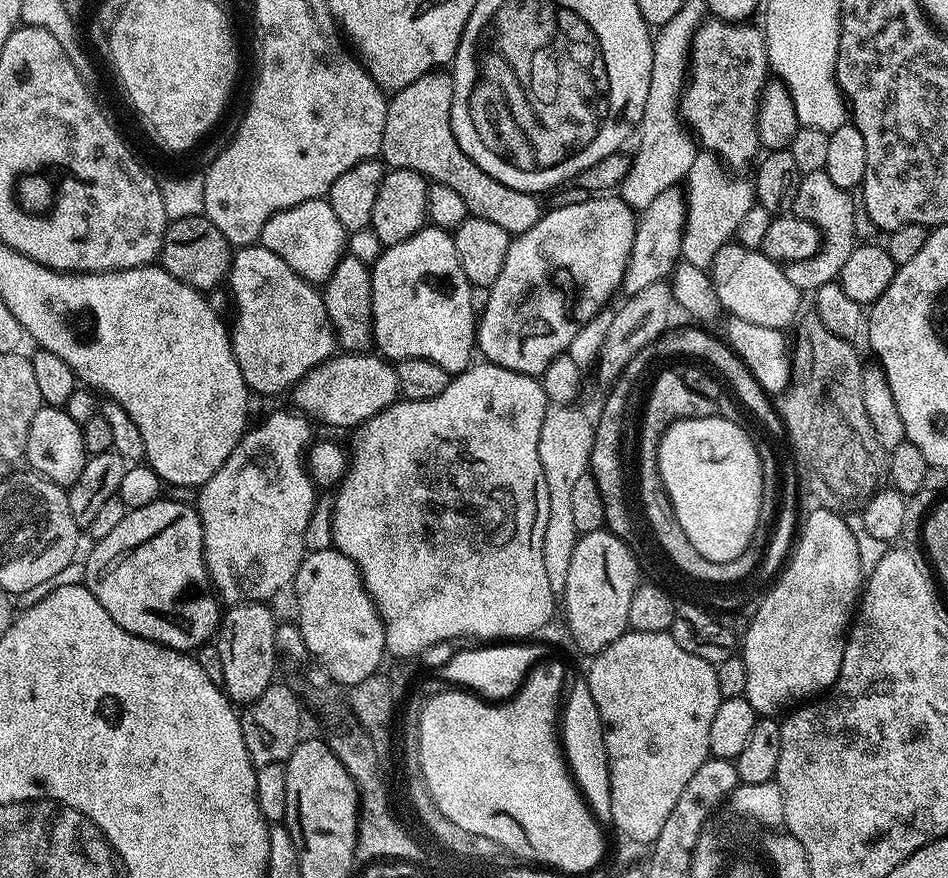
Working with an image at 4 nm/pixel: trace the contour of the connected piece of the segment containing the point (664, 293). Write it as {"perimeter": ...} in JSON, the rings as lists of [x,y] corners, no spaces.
{"perimeter":[[[659,282],[652,286],[646,286],[646,290],[638,290],[638,294],[628,296],[625,304],[620,309],[612,312],[610,330],[602,342],[602,350],[598,361],[600,376],[607,382],[612,382],[621,375],[624,367],[647,344],[652,344],[659,336],[664,335],[668,324],[668,307],[673,307],[672,289],[667,283]]]}

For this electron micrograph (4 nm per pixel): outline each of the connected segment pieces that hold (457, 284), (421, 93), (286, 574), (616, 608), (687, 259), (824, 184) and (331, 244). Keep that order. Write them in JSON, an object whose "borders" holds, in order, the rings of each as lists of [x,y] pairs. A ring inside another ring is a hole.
{"borders":[[[[425,226],[406,242],[387,245],[370,271],[375,351],[392,362],[426,358],[449,374],[465,372],[474,360],[478,310],[472,304],[473,287],[462,274],[452,232]]],[[[433,70],[422,74],[414,78],[410,86],[391,93],[380,147],[383,163],[388,168],[414,170],[431,183],[450,186],[462,194],[462,202],[466,202],[471,215],[492,220],[513,237],[520,236],[540,221],[541,197],[502,186],[498,178],[490,178],[490,174],[486,174],[478,162],[464,153],[452,129],[453,98],[452,73],[448,70]]],[[[295,411],[272,412],[261,424],[253,423],[234,446],[230,458],[205,484],[199,485],[200,497],[194,500],[202,522],[204,561],[208,577],[219,599],[225,605],[243,604],[246,600],[271,601],[275,592],[291,585],[296,579],[300,561],[306,555],[306,526],[312,520],[318,497],[317,485],[306,471],[306,449],[313,443],[313,421]]],[[[601,530],[583,533],[574,546],[574,555],[570,558],[570,570],[566,570],[566,586],[562,593],[562,608],[568,611],[568,620],[572,623],[572,640],[587,654],[601,652],[629,631],[630,602],[634,599],[634,590],[638,583],[636,577],[637,557],[632,549],[624,544],[613,532]]],[[[697,151],[684,179],[687,218],[680,253],[685,263],[707,269],[718,249],[733,239],[746,212],[755,204],[753,185],[730,175],[729,169],[712,152]]],[[[823,172],[803,173],[798,182],[798,190],[794,194],[792,212],[801,216],[818,229],[822,237],[819,253],[803,265],[797,283],[801,289],[815,289],[821,284],[833,283],[839,277],[842,266],[846,266],[846,258],[850,258],[852,249],[858,240],[856,230],[857,201],[852,201],[853,193],[846,188],[834,186],[830,178]]],[[[327,199],[307,200],[298,206],[276,212],[262,226],[259,244],[266,250],[274,250],[294,274],[298,274],[311,284],[323,285],[330,278],[334,266],[346,252],[346,230],[334,215]]]]}

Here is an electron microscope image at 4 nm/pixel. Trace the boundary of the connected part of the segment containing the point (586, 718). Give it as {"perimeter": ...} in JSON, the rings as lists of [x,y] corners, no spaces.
{"perimeter":[[[580,678],[573,685],[572,683],[569,685],[562,704],[560,737],[569,771],[573,775],[577,788],[580,789],[581,795],[588,801],[588,805],[597,821],[609,821],[612,816],[612,791],[610,790],[609,762],[605,748],[604,727],[587,679]]]}

